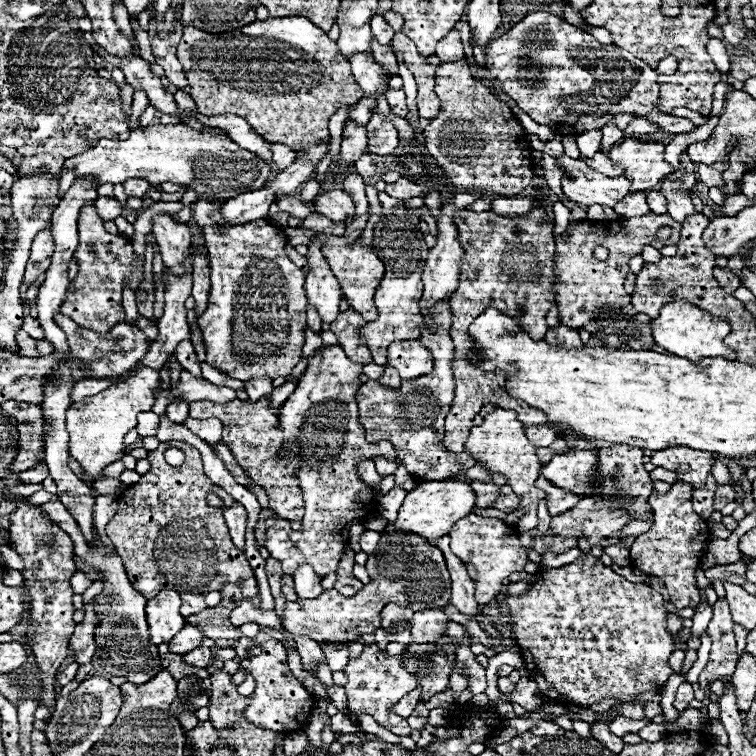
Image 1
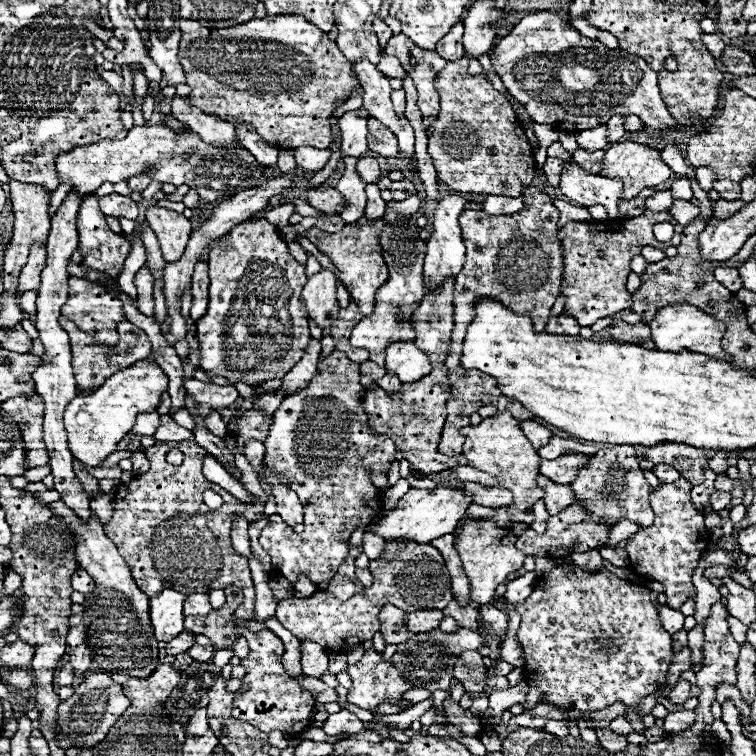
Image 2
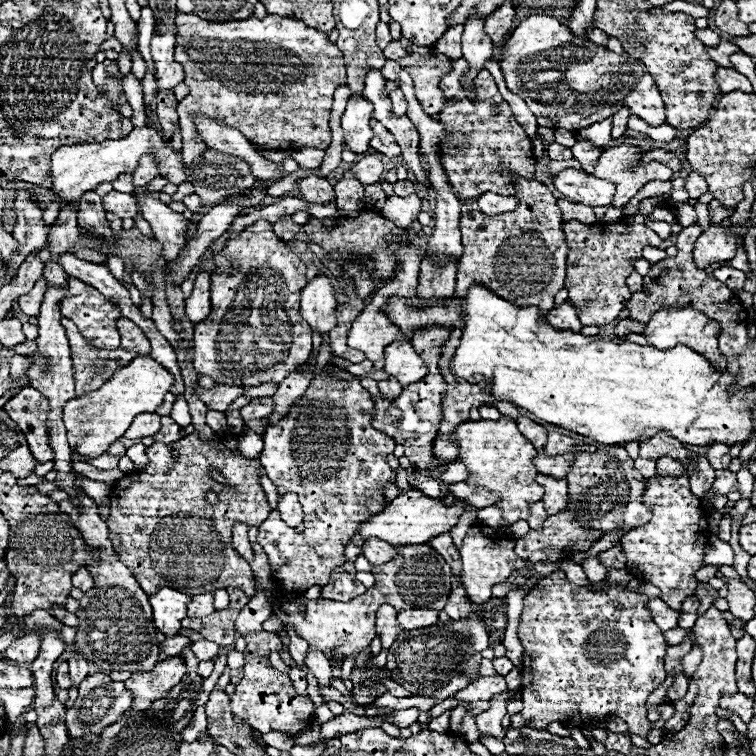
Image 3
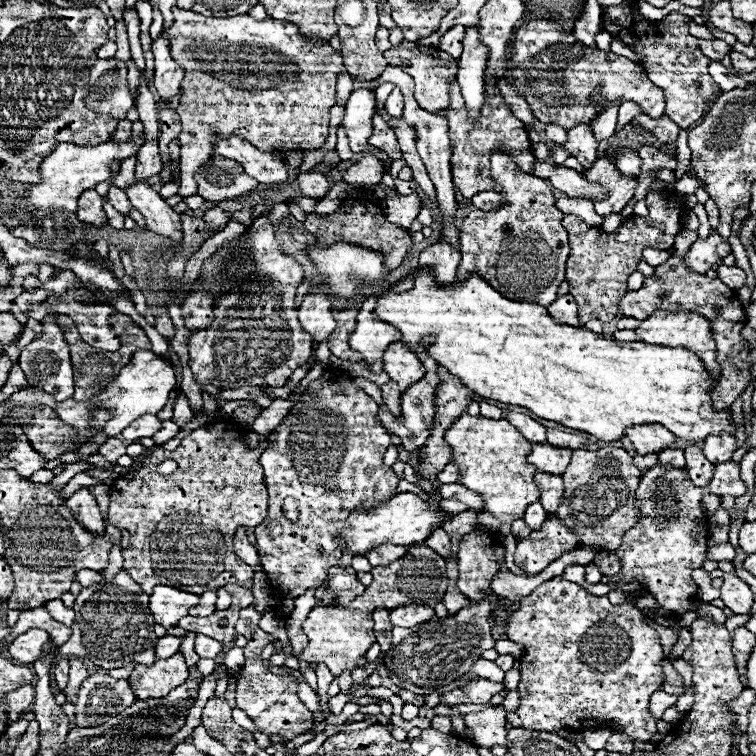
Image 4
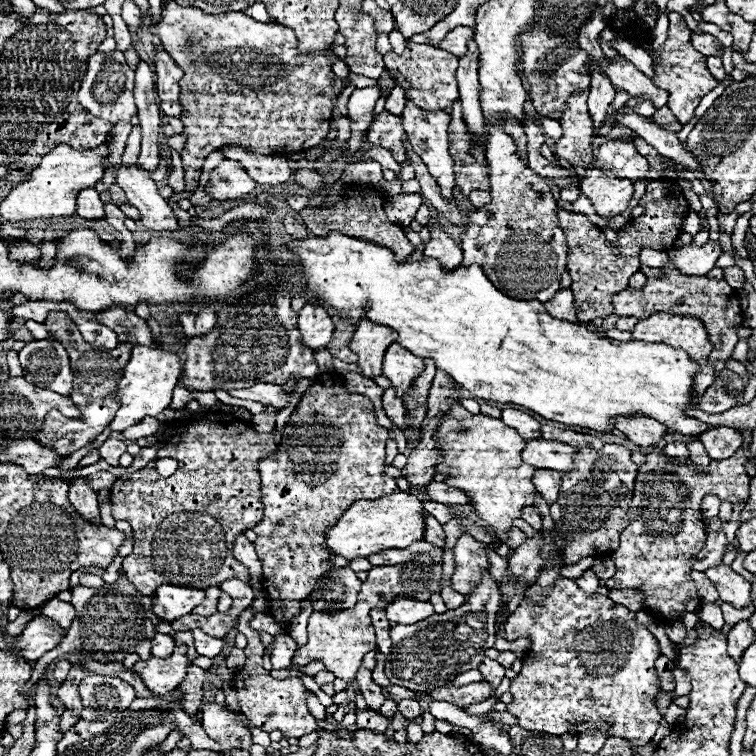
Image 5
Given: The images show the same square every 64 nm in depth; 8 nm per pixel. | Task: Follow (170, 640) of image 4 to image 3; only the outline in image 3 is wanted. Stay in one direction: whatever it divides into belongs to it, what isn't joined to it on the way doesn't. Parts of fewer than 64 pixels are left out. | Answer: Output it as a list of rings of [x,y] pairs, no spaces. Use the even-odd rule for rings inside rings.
[[[186,636],[166,638],[166,640],[160,644],[160,652],[164,652],[166,656],[178,656],[188,642],[190,642],[190,638],[186,638]]]

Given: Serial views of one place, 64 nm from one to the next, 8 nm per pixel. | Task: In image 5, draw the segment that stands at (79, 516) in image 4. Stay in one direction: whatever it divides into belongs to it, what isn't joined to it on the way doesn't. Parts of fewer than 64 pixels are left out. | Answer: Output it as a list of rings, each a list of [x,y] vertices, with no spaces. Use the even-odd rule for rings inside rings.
[[[74,478],[70,484],[70,494],[68,498],[72,500],[74,508],[78,508],[78,512],[82,516],[88,516],[88,520],[98,520],[98,500],[96,500],[96,492],[90,488],[88,478]]]

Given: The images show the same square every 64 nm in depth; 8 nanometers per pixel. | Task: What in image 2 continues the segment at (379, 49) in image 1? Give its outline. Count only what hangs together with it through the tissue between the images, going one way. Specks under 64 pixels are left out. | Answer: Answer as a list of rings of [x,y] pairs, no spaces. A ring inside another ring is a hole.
[[[382,52],[382,60],[380,60],[378,68],[380,68],[380,72],[384,72],[388,78],[402,78],[402,80],[404,80],[404,76],[406,76],[402,64],[400,64],[396,58],[392,58],[392,56],[384,54],[384,52]]]

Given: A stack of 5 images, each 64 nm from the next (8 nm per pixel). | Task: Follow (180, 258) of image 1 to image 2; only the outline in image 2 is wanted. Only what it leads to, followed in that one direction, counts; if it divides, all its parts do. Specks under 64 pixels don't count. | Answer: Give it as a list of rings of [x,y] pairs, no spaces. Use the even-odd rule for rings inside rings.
[[[146,206],[146,222],[150,228],[156,232],[164,260],[166,262],[176,262],[180,260],[186,242],[192,234],[190,220],[174,210],[160,208],[160,206]]]

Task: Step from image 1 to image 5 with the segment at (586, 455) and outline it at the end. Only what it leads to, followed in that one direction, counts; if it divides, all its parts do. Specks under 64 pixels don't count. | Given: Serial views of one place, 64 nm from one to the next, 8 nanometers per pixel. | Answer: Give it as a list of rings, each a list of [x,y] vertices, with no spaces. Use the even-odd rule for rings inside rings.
[[[528,440],[526,448],[522,450],[522,460],[536,466],[536,468],[548,468],[548,470],[560,470],[560,472],[570,472],[574,466],[574,454],[578,448],[564,444],[564,442],[554,442],[554,440]]]

